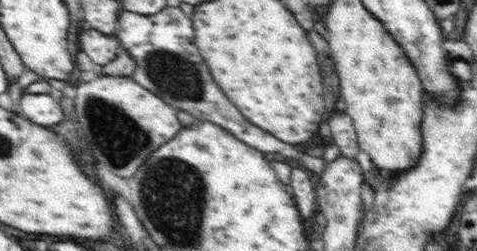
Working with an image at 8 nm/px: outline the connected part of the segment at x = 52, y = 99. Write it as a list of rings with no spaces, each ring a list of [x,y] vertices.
[[[54,93],[23,94],[19,107],[25,118],[40,126],[51,127],[63,121],[63,109]]]

